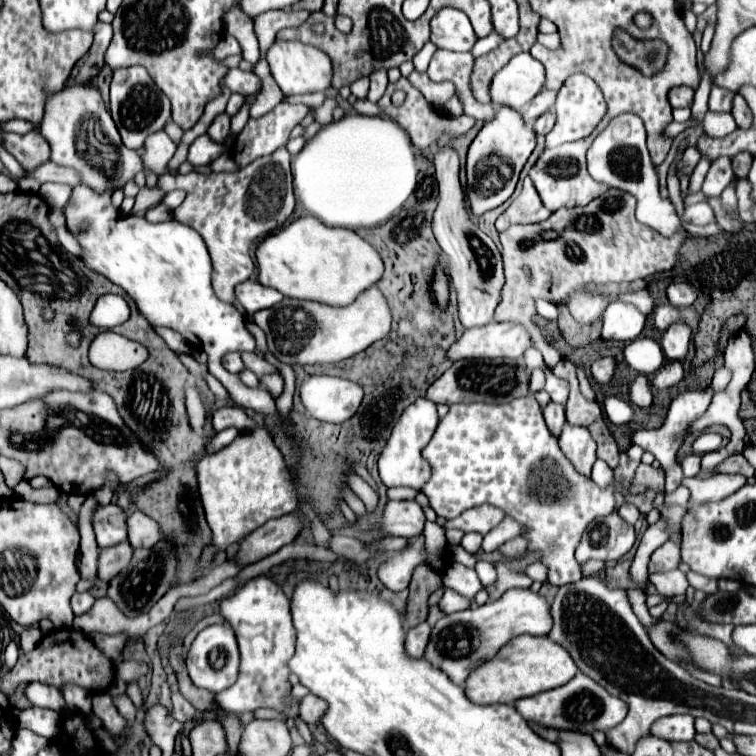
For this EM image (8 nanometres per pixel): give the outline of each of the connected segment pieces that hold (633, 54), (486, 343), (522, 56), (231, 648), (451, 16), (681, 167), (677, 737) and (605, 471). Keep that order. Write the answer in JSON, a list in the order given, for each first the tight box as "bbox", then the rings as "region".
[{"bbox":[613,29,669,76],"region":[[[615,29],[613,33],[613,51],[623,63],[646,76],[660,71],[666,64],[669,53],[668,46],[663,41],[637,41],[623,29]]]},{"bbox":[447,321,531,361],"region":[[[491,321],[483,327],[467,329],[461,339],[457,339],[451,349],[447,349],[447,357],[451,361],[475,357],[517,359],[527,347],[531,347],[531,341],[523,325]]]},{"bbox":[489,53,545,111],"region":[[[517,53],[495,77],[489,85],[491,103],[495,107],[511,107],[521,111],[543,87],[545,67],[533,59],[529,53]]]},{"bbox":[187,625,239,693],"region":[[[209,625],[199,635],[193,639],[189,653],[187,653],[187,669],[189,677],[197,687],[209,689],[213,693],[225,691],[237,681],[237,671],[239,671],[239,649],[237,649],[237,639],[235,633],[229,625]]]},{"bbox":[431,7,477,53],"region":[[[447,7],[431,19],[431,41],[441,49],[467,53],[477,41],[477,35],[463,11]]]},{"bbox":[677,147,701,175],"region":[[[687,147],[685,153],[683,153],[683,157],[681,157],[681,161],[677,163],[677,171],[683,173],[683,175],[691,175],[699,159],[701,159],[699,151],[695,147]]]},{"bbox":[651,715,695,741],"region":[[[671,715],[655,721],[651,733],[669,741],[691,741],[695,737],[693,717],[687,715]]]},{"bbox":[591,459,613,487],"region":[[[597,459],[597,461],[595,461],[595,465],[593,465],[591,479],[593,479],[599,487],[607,487],[607,485],[611,485],[611,483],[613,483],[613,469],[611,469],[605,461]]]}]

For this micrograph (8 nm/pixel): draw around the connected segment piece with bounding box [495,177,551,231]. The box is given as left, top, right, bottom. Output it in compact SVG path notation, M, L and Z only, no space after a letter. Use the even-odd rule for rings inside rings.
M529 177L523 181L521 195L505 209L505 213L497 219L495 227L499 231L505 231L507 227L515 223L539 223L545 221L551 215L551 211L541 203L541 197Z

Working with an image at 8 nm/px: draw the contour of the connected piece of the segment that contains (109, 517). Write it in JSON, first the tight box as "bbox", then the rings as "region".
{"bbox":[91,505,127,547],"region":[[[97,505],[91,517],[97,543],[99,547],[111,547],[127,539],[127,525],[125,525],[125,511],[119,505]]]}

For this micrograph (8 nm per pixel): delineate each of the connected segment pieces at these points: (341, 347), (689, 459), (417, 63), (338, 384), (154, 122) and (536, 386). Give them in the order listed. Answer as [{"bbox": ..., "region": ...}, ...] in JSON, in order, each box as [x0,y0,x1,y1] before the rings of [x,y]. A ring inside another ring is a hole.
[{"bbox":[253,285,391,365],"region":[[[373,285],[347,307],[329,307],[315,301],[283,299],[279,305],[261,309],[253,321],[267,335],[267,349],[287,365],[323,365],[349,359],[371,343],[383,339],[391,329],[391,311],[383,293]]]},{"bbox":[681,453,701,477],"region":[[[695,453],[685,455],[681,459],[681,467],[683,467],[683,475],[685,477],[693,477],[701,469],[701,455],[695,455]]]},{"bbox":[413,41,437,72],"region":[[[429,41],[427,45],[423,45],[423,49],[421,49],[421,51],[413,57],[415,70],[419,72],[426,72],[435,51],[437,51],[437,47],[435,47],[431,41]]]},{"bbox":[301,375,363,423],"region":[[[311,375],[301,385],[301,401],[307,407],[307,415],[319,421],[329,423],[345,423],[355,415],[355,409],[359,409],[363,401],[363,389],[361,385],[341,379],[341,377],[329,377],[329,375]]]},{"bbox":[111,67,171,149],"region":[[[127,67],[113,71],[111,115],[121,133],[123,145],[127,145],[127,149],[139,149],[151,133],[161,131],[163,125],[171,119],[171,105],[143,67]]]},{"bbox":[529,369,545,393],"region":[[[533,369],[531,371],[531,381],[529,381],[529,391],[531,393],[537,393],[545,387],[545,375],[541,369]]]}]

